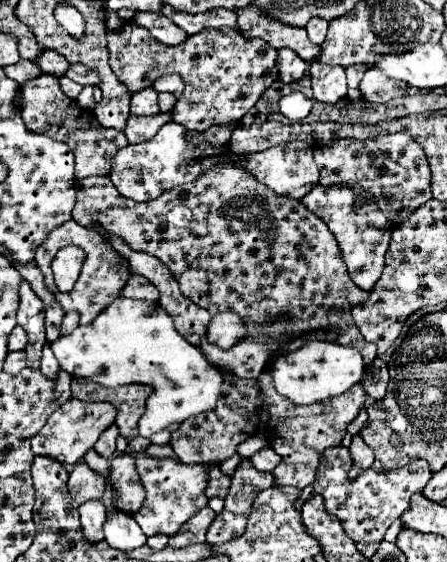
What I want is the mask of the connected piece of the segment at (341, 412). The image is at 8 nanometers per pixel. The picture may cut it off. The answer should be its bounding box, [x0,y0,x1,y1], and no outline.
[259,372,365,488]

